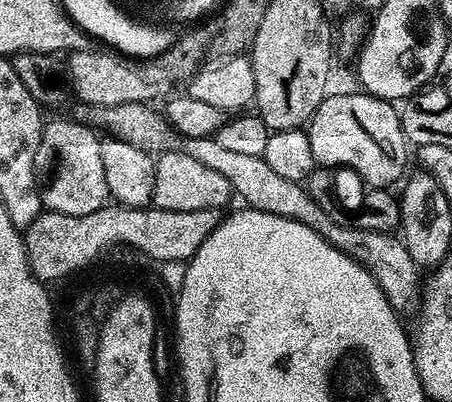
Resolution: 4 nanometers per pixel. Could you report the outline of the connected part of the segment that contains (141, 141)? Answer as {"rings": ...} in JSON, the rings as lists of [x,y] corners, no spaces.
{"rings":[[[143,102],[114,104],[113,106],[76,104],[70,114],[75,121],[91,124],[103,131],[105,135],[117,138],[120,142],[130,144],[139,150],[163,152],[178,150],[182,146],[184,153],[194,156],[194,160],[200,161],[201,164],[206,164],[206,168],[214,168],[214,172],[222,172],[222,177],[230,184],[233,195],[237,199],[241,198],[244,201],[241,203],[245,207],[289,218],[298,224],[306,224],[314,232],[321,234],[334,248],[338,248],[343,254],[367,268],[390,300],[392,307],[401,315],[406,316],[410,310],[411,312],[419,311],[422,300],[422,277],[420,278],[422,270],[410,256],[410,252],[406,252],[404,243],[399,237],[391,233],[366,231],[355,224],[344,226],[335,223],[308,195],[308,191],[301,183],[278,176],[266,164],[263,156],[245,156],[238,152],[227,151],[218,144],[214,136],[184,138],[182,142],[181,135],[173,129],[165,115],[159,109],[156,111],[151,110],[152,108],[151,105]]]}

